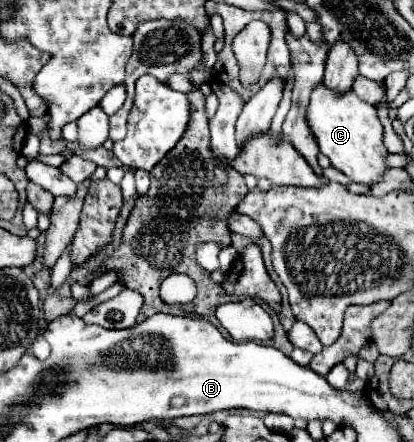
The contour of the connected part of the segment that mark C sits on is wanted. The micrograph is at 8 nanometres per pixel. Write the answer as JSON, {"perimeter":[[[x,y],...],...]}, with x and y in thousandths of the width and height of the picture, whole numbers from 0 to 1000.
{"perimeter":[[[773,186],[754,204],[749,235],[739,244],[739,276],[768,321],[773,344],[797,357],[812,385],[831,389],[855,412],[894,421],[932,385],[928,357],[937,353],[937,339],[923,326],[923,281],[913,271],[908,240],[870,226],[855,204],[816,213]]]}

